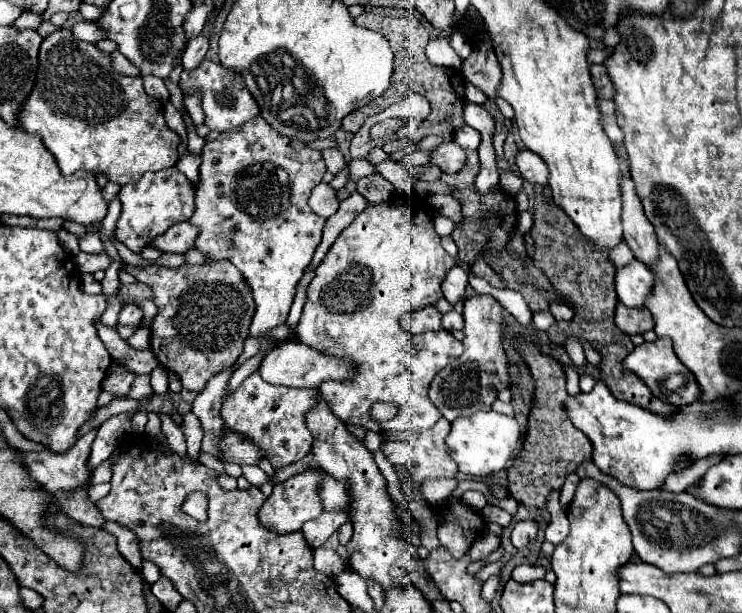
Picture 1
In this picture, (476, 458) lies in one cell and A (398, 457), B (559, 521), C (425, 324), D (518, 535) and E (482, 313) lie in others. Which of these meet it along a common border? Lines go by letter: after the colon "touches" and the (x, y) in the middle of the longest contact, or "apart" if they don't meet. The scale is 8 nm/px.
A: apart
B: apart
C: apart
D: apart
E: touches (470, 415)

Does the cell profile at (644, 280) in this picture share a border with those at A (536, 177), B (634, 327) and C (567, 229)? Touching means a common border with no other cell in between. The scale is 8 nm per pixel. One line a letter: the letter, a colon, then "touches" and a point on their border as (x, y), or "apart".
A: apart
B: touches (630, 306)
C: touches (614, 286)

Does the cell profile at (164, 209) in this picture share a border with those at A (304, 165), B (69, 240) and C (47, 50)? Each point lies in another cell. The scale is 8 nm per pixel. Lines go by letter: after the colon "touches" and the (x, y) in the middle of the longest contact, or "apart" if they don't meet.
A: touches (195, 204)
B: apart
C: touches (147, 172)

